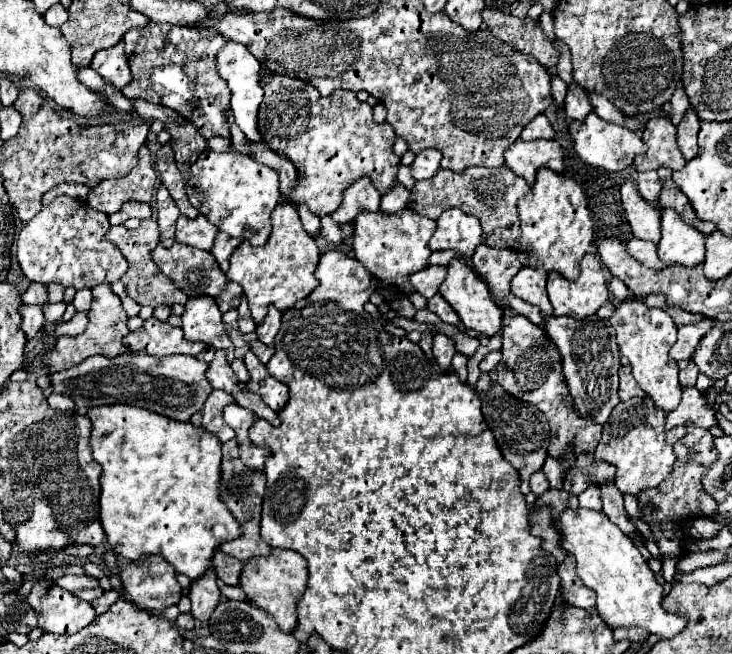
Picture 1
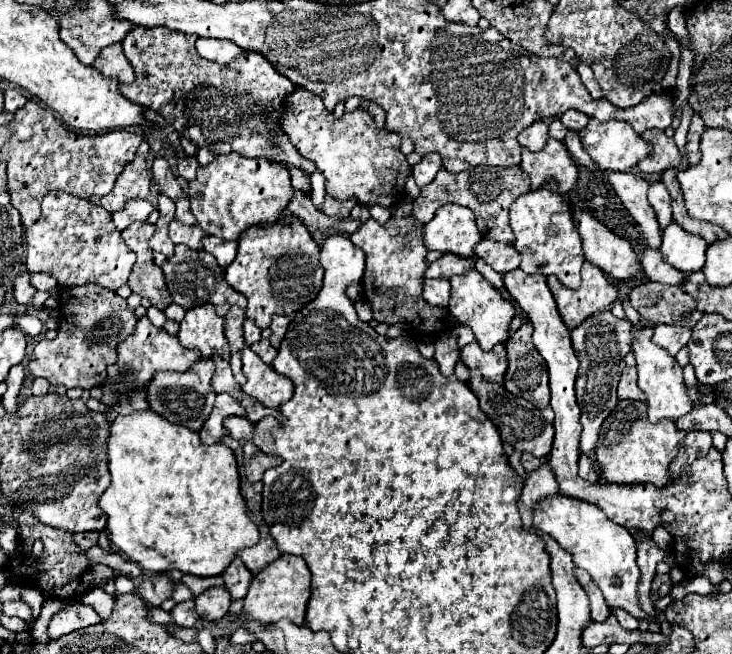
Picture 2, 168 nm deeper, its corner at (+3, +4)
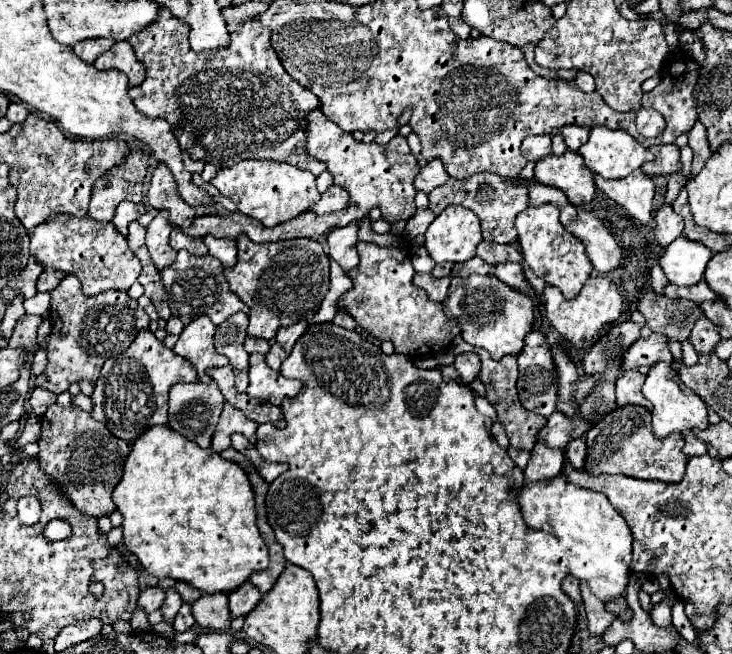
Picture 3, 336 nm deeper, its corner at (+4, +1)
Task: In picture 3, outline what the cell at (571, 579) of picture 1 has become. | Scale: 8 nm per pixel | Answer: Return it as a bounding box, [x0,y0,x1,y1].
[580,582,614,636]

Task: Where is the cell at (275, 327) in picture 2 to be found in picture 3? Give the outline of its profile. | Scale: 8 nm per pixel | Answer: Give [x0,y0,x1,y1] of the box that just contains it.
[276,320,310,354]

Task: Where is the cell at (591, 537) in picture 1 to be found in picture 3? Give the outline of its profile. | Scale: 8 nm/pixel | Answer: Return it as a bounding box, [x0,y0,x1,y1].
[518,474,632,602]

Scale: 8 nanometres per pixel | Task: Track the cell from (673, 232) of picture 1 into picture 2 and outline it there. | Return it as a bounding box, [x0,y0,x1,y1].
[661,221,707,273]

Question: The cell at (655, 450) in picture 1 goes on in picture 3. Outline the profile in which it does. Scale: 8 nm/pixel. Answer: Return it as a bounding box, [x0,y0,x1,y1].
[586,406,688,482]

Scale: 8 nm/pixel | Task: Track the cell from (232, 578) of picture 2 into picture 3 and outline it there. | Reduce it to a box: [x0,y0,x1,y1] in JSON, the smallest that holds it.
[228,582,262,618]

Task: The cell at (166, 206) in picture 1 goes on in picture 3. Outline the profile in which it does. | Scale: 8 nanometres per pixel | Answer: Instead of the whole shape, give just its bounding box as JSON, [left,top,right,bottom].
[146,210,176,270]

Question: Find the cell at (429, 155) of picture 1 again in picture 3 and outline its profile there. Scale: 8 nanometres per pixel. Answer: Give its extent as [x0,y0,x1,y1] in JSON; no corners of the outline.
[414,158,450,194]

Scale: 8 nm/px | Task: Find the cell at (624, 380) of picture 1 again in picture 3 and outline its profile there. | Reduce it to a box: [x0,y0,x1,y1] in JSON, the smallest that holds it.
[616,370,650,410]

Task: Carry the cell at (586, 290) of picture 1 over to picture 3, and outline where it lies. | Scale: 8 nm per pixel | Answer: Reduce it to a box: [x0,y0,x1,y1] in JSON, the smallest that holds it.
[544,274,622,350]

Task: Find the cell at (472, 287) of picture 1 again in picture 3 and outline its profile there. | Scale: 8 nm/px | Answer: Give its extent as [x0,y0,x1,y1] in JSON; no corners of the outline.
[442,274,534,360]

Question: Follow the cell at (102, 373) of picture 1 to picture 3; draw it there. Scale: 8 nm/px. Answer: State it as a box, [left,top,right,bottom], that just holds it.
[168,380,224,448]

